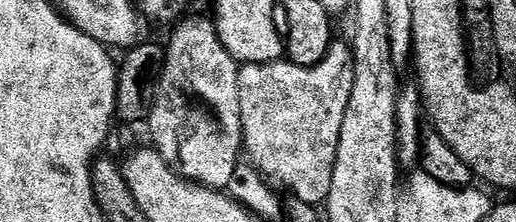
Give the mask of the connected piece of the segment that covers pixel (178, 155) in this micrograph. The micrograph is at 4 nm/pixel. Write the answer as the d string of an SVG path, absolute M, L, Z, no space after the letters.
M184 21L166 41L164 54L164 74L160 76L160 86L156 92L156 102L152 104L146 128L152 132L151 144L162 155L162 159L180 177L195 181L211 189L223 190L230 183L236 165L242 161L244 128L238 99L238 75L240 65L222 47L216 34L215 24L208 21Z

